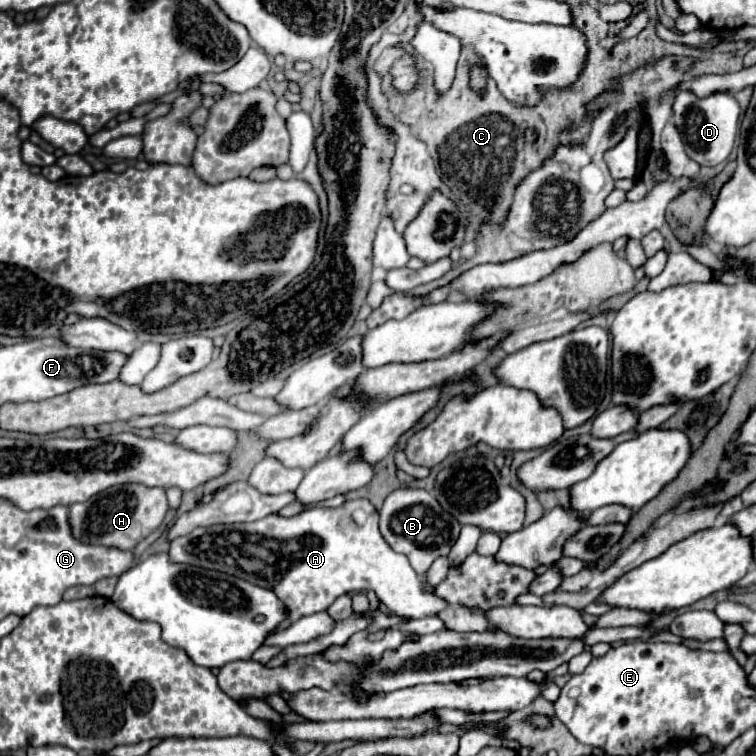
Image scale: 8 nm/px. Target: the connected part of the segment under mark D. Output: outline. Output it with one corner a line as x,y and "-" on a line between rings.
676,94
674,116
686,154
700,166
718,166
726,162
738,136
740,106
732,94
712,94
712,98
692,98
692,94

